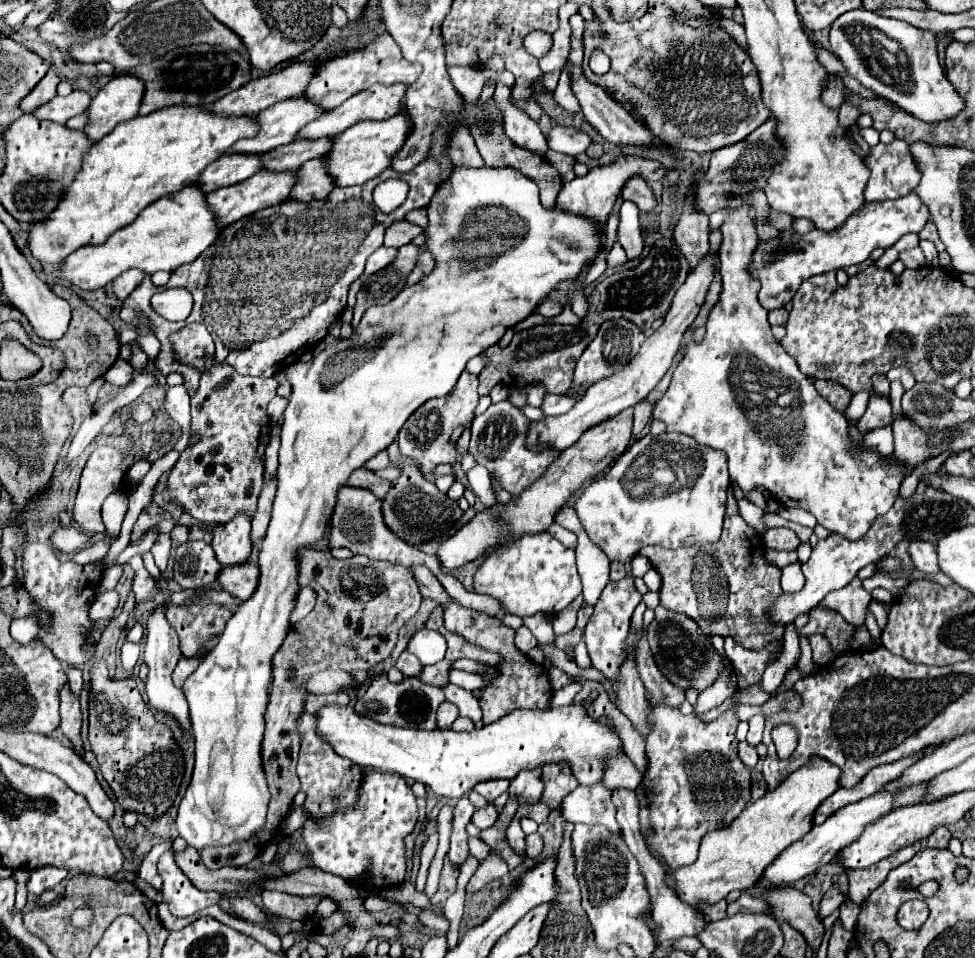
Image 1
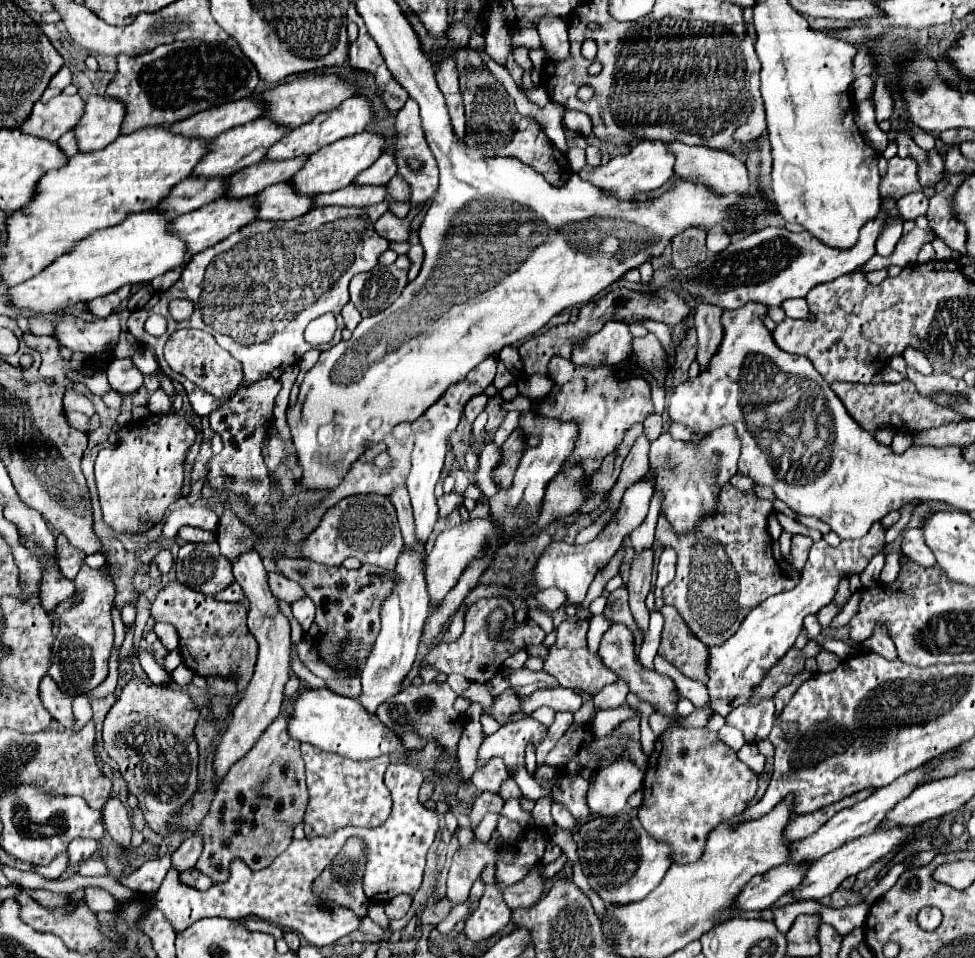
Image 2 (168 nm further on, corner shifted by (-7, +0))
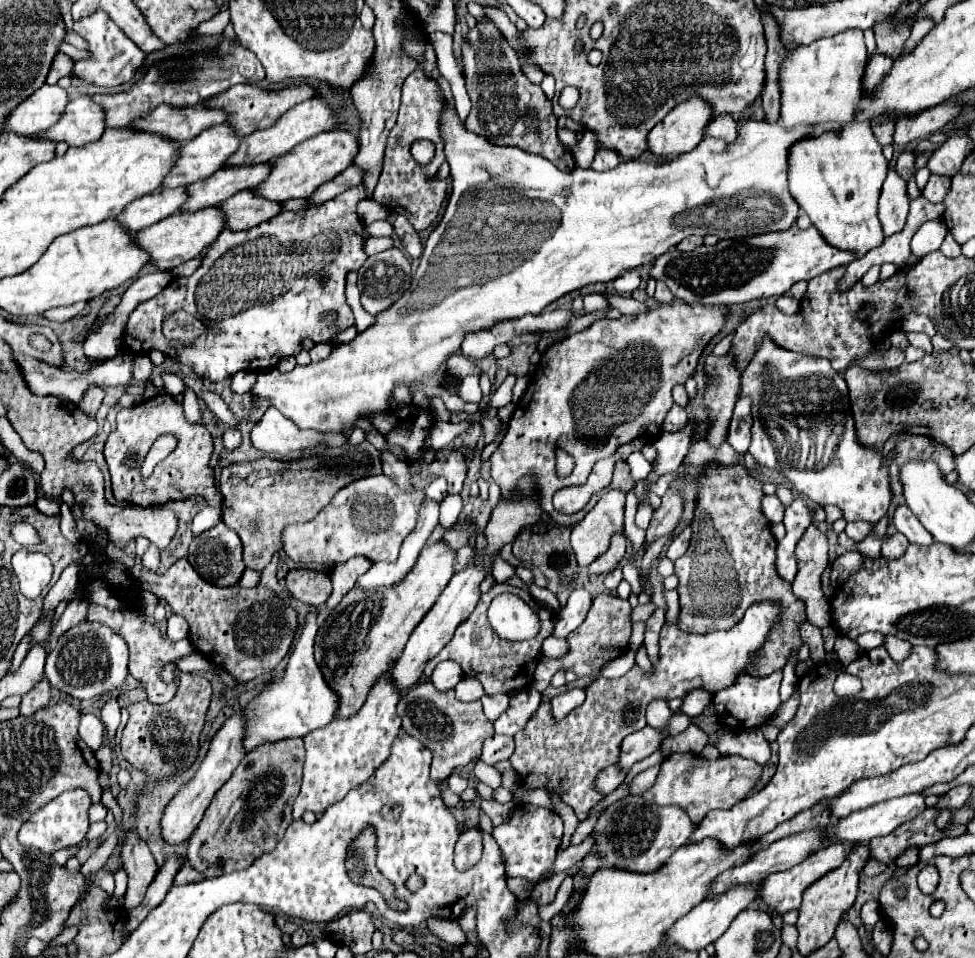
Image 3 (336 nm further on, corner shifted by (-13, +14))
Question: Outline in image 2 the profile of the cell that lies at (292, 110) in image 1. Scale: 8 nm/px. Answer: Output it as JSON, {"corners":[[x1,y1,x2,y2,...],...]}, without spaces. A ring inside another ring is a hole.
{"corners":[[267,114,259,116,253,122,247,122,243,126,235,126,223,134,219,134,213,142,211,142,211,152,199,162,199,166,195,166,193,174,195,176,229,176,239,172,243,166,251,166,259,160,265,158,267,150,279,142,281,138,285,138,291,132,291,128,287,128,285,124,275,122,273,118,269,118]]}

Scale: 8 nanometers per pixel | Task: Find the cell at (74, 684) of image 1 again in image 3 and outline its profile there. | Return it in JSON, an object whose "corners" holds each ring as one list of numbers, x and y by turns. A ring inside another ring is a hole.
{"corners":[[83,714,81,722,79,722,79,736,95,752,103,746,105,724,101,720,97,720,97,716,93,716,93,714]]}

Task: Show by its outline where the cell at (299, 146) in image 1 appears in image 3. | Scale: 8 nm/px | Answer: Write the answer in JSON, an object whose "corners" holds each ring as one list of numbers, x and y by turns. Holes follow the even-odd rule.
{"corners":[[269,164,221,168,213,176,187,186,187,202,179,208,179,212,199,212,209,208,217,204,217,200,225,200,241,190,253,188,253,184,261,184,267,174]]}

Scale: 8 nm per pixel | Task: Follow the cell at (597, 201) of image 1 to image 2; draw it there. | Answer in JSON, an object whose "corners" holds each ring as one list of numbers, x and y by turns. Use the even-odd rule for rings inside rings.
{"corners":[[655,140,655,142,639,142,631,148,629,154,623,156,615,156,611,158,607,164,601,166,585,166,579,176,585,178,587,182,595,184,601,188,601,192,605,196,613,196,617,200,635,200,639,194,643,192,651,192,659,186,663,186,671,176,673,176,673,164,675,158,671,158,671,154,667,154,667,148,663,142]]}

